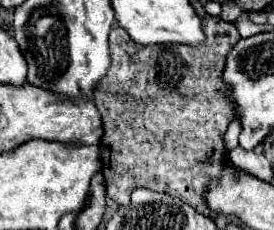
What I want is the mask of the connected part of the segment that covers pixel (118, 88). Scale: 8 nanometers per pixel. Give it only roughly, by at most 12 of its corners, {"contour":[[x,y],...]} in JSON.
{"contour":[[110,30],[94,92],[106,194],[210,214],[234,110],[220,76],[240,34],[202,46]]}

